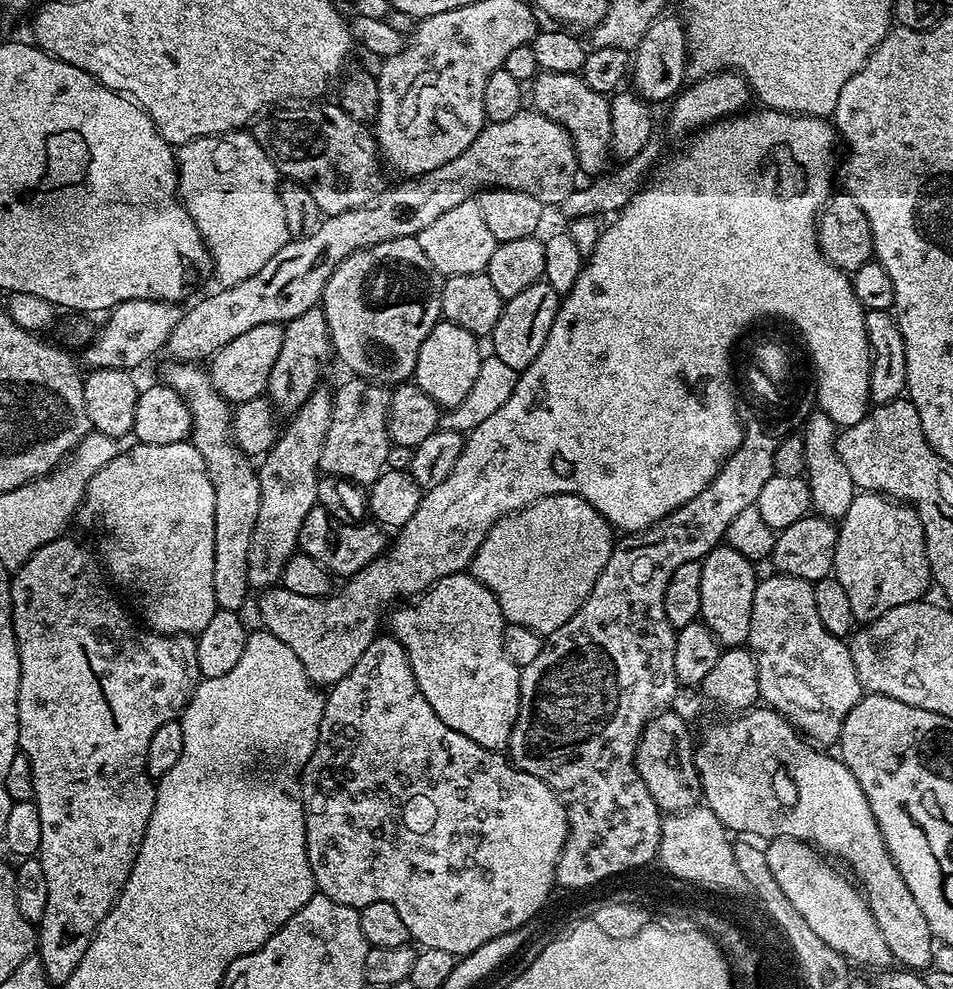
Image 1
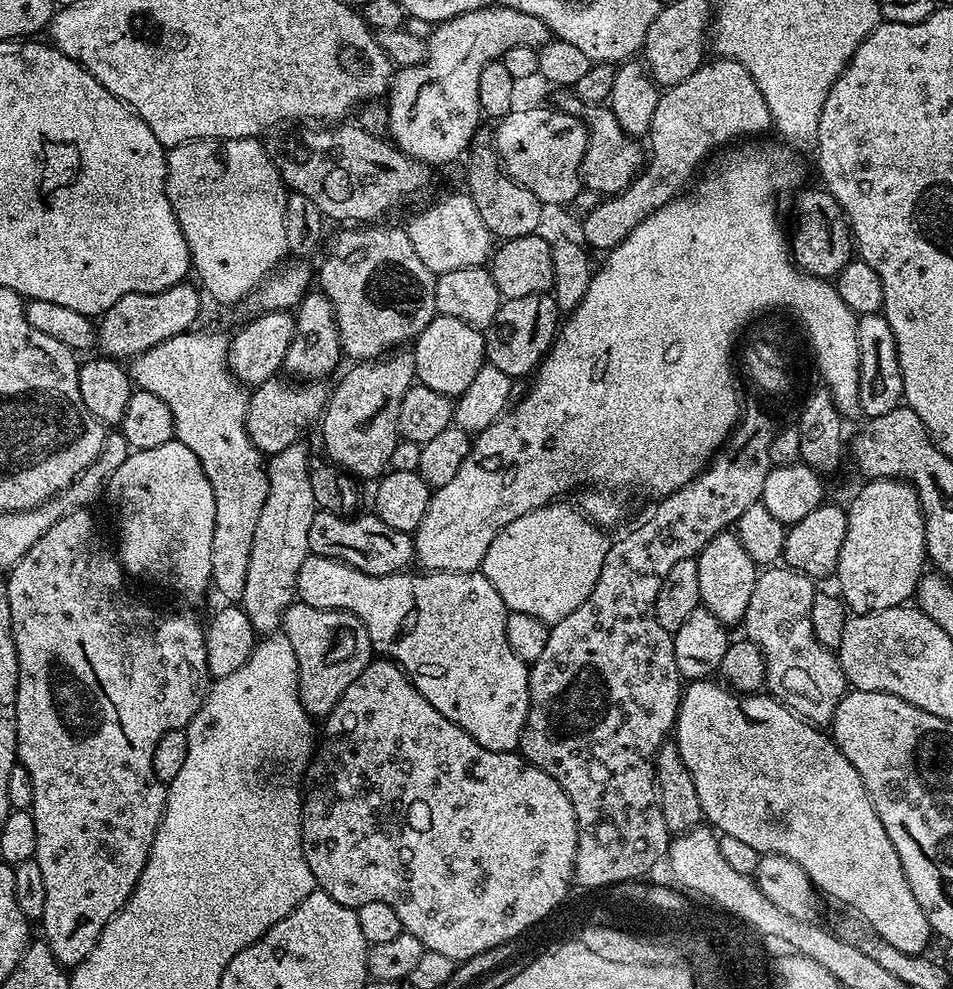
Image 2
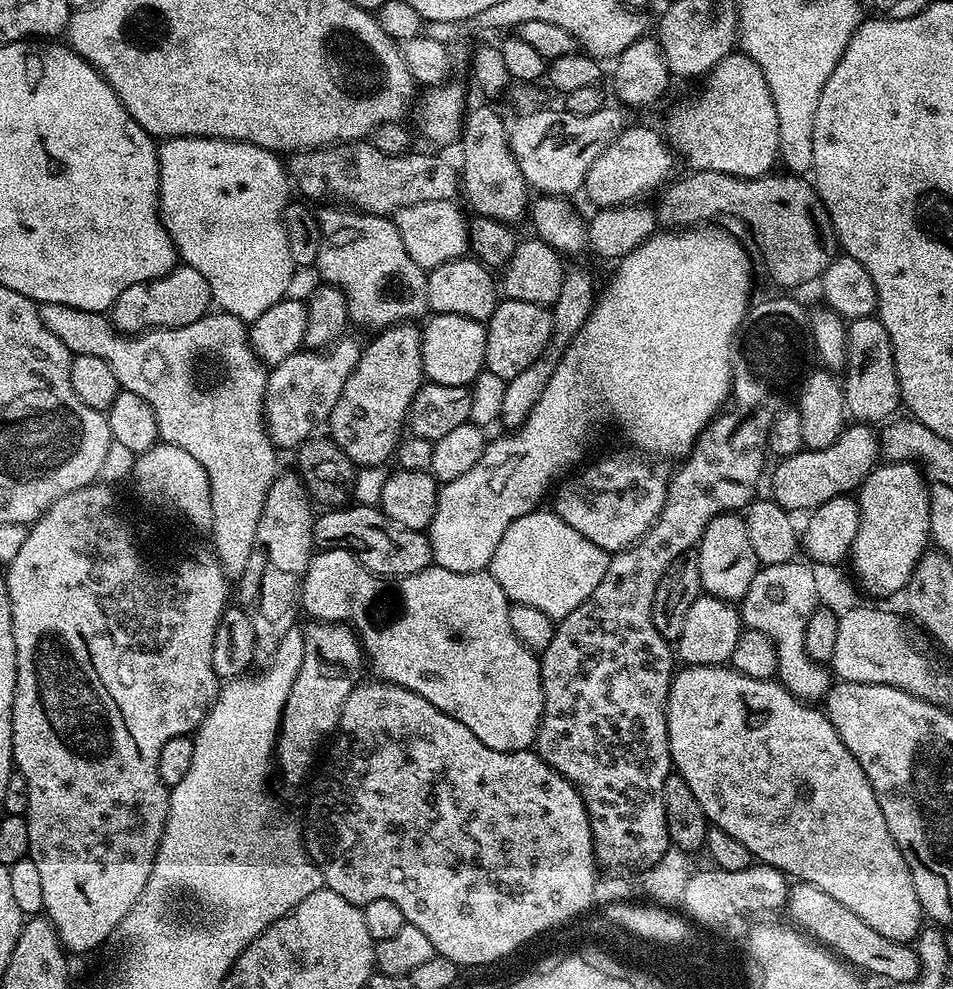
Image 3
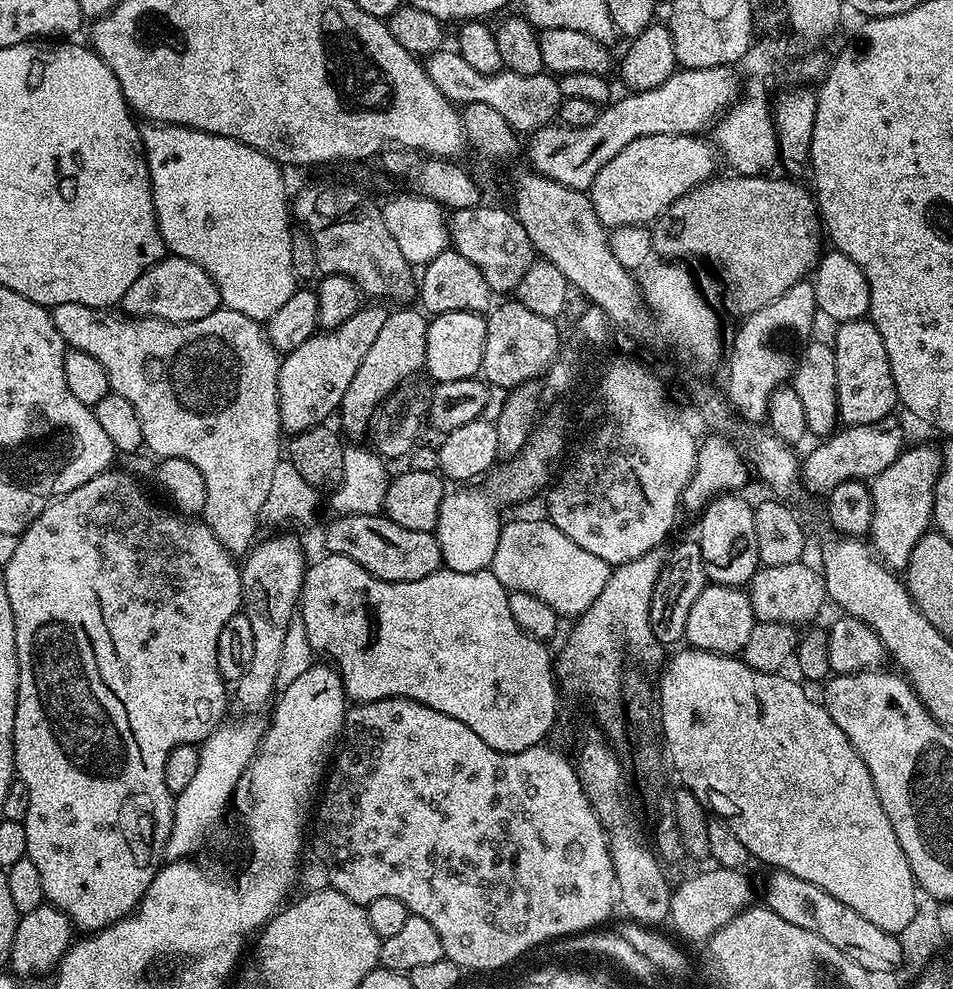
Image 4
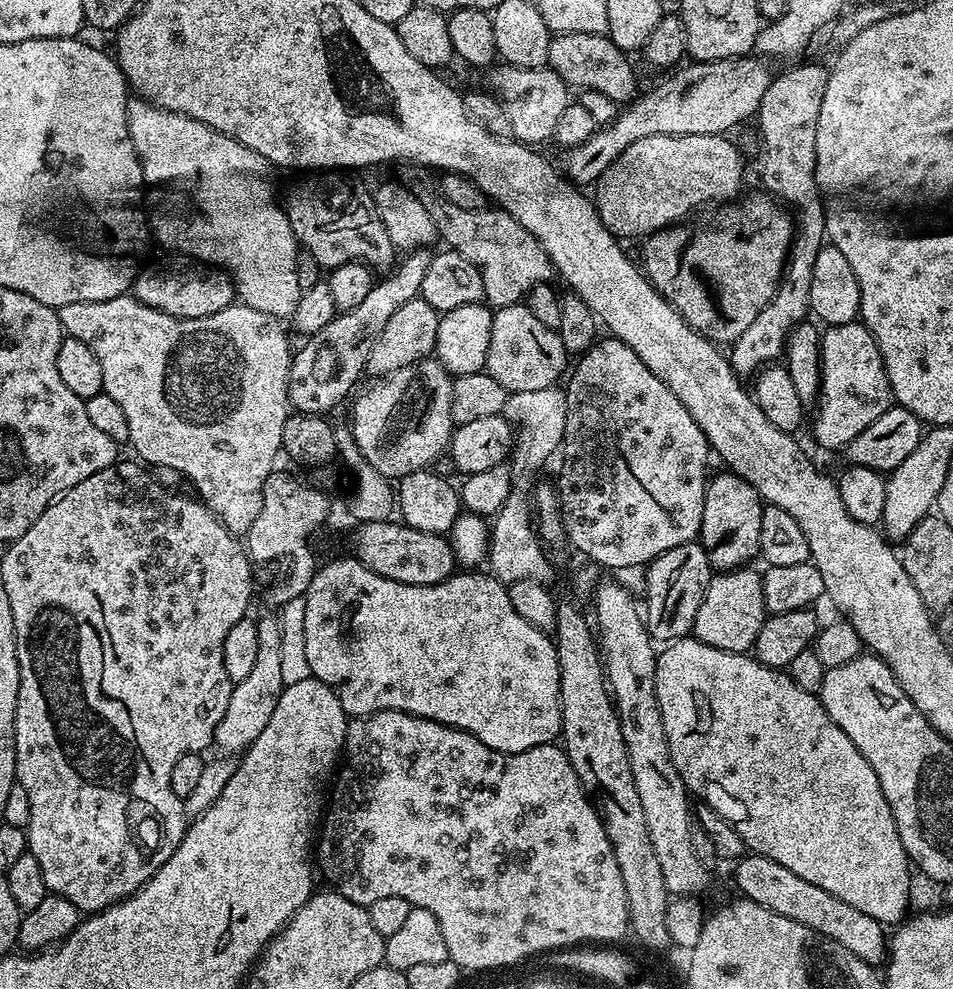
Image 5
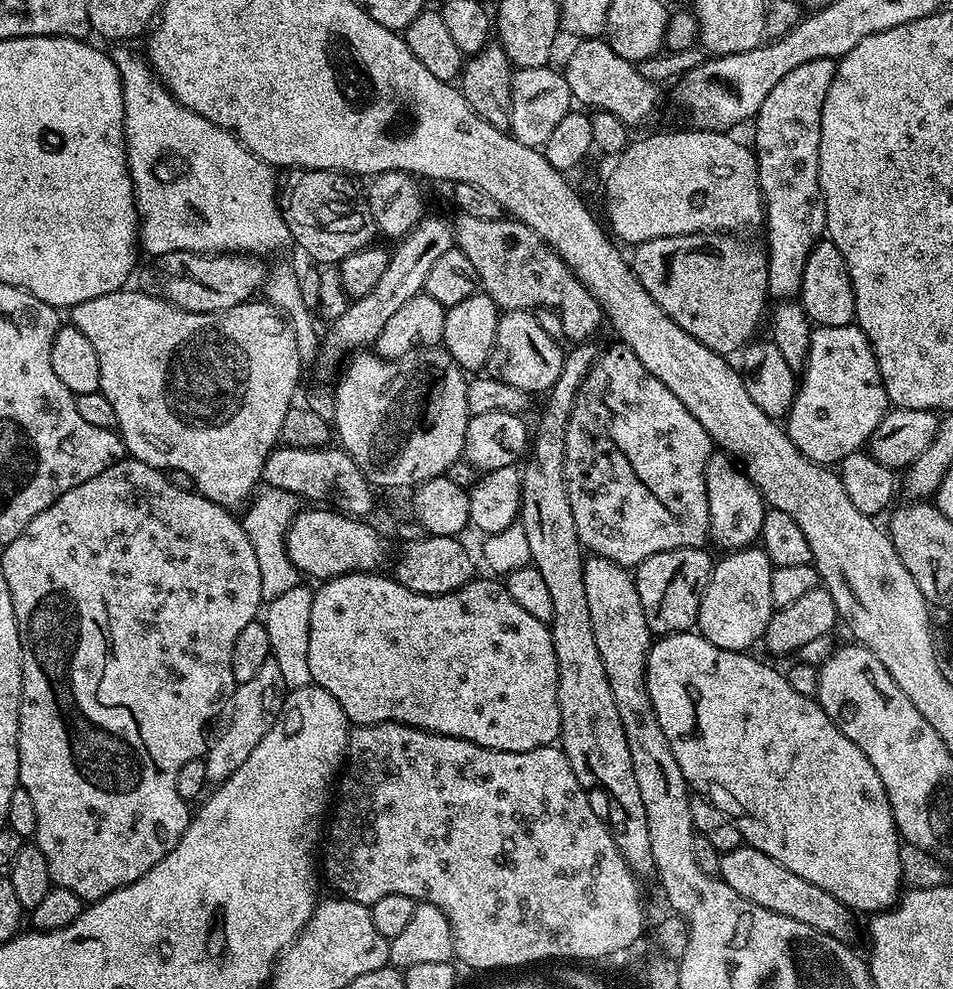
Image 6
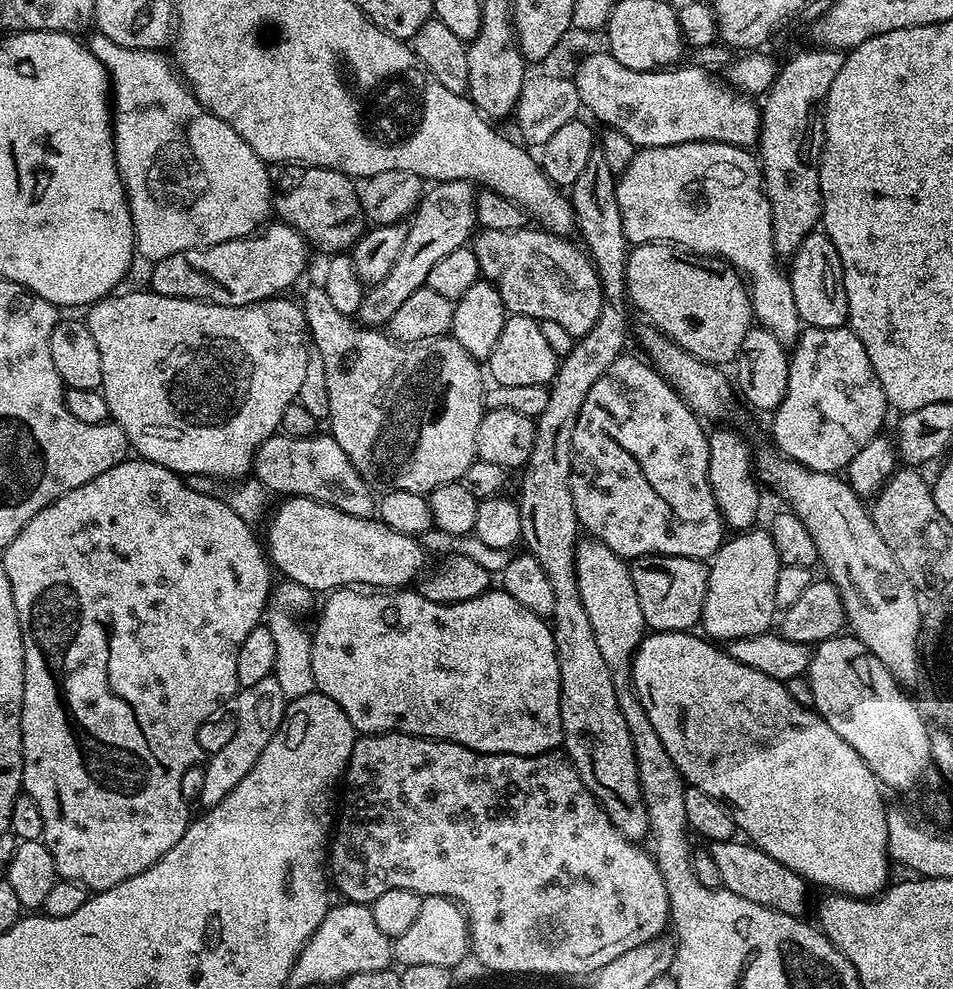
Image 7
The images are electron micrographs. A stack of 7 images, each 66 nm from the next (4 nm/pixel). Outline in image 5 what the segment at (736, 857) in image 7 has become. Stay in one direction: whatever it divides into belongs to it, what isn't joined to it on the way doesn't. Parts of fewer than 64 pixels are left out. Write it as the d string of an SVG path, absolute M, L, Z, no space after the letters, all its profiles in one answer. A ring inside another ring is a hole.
M745 854L735 861L734 868L736 868L736 888L740 891L737 893L743 899L753 900L758 906L766 906L766 910L774 910L774 914L782 914L782 918L790 918L794 922L814 930L819 936L825 936L838 942L838 946L846 946L846 950L850 950L850 954L854 954L854 958L862 958L862 962L873 966L885 963L886 932L879 922L870 918L870 914L862 914L862 910L854 910L854 906L850 906L850 902L842 902L842 898L834 898L834 894L822 890L822 886L814 886L814 882L806 882L806 878L798 878L798 874L794 874L794 870L786 870L786 866L778 866L778 862L765 856Z

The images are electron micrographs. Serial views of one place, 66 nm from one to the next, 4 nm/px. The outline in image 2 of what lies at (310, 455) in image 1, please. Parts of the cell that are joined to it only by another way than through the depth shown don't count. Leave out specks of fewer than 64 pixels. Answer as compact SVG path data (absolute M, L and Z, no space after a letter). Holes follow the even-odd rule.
M297 442L286 446L277 456L267 461L268 465L268 493L266 506L262 506L262 514L258 514L258 526L254 526L254 542L250 546L250 566L246 570L246 590L242 607L250 618L254 630L258 634L272 634L281 627L284 611L294 603L296 596L296 579L302 562L310 555L310 522L314 522L317 514L314 502L314 490L310 490L310 459L308 448L304 442Z

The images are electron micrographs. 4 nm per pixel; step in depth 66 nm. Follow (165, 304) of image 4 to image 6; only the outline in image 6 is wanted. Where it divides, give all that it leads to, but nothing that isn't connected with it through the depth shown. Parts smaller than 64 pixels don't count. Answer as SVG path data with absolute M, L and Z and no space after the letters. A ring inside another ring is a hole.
M171 252L147 262L138 272L139 287L187 312L221 312L246 304L263 289L266 279L265 261L248 254Z

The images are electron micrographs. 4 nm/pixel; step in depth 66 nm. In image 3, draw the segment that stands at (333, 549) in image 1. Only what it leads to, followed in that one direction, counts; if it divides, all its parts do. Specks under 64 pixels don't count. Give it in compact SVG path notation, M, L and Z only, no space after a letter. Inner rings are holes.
M364 504L358 505L357 508L352 507L324 510L315 517L312 539L317 549L333 548L352 552L358 562L366 566L366 570L385 578L418 574L433 563L432 547L423 531L398 526L398 522L391 520L379 507L367 508Z

